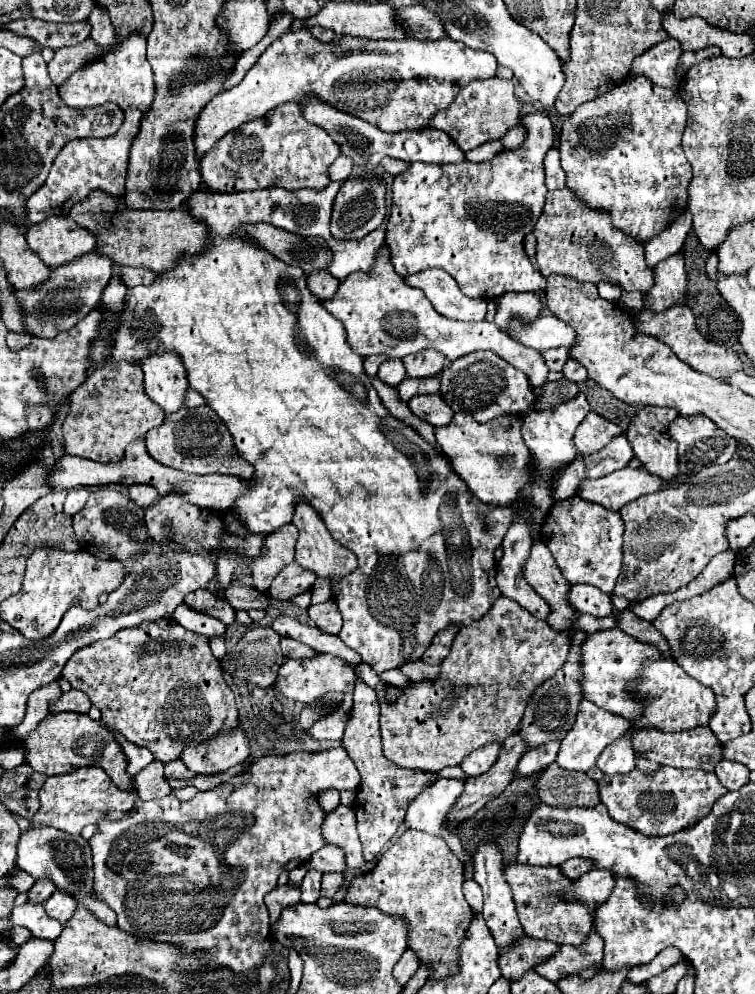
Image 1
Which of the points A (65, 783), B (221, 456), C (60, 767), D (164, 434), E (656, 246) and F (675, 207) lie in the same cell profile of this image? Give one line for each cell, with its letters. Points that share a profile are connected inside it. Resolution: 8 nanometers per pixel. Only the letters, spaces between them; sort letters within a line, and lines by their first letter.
A
B D
C
E
F

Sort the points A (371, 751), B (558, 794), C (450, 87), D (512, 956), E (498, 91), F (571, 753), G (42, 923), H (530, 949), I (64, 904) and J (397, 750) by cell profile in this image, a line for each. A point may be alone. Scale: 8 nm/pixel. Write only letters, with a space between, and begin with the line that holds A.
A
B
C
D H
E
F
G
I
J

